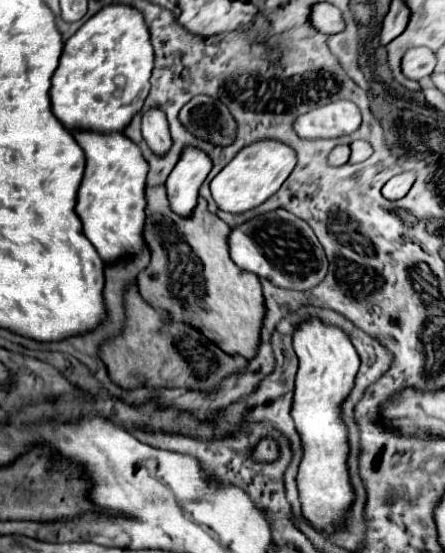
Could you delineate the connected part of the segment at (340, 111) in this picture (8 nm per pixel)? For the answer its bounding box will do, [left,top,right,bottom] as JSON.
[294,99,362,139]

